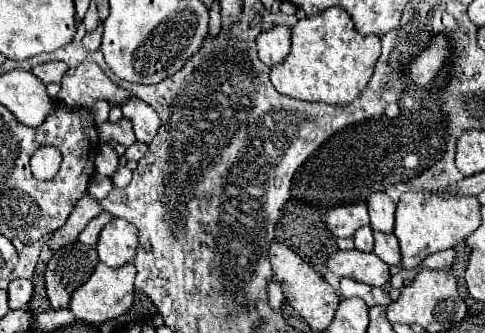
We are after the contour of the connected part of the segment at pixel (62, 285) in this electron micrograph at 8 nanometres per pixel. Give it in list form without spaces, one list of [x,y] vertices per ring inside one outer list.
[[[79,242],[65,246],[63,250],[53,254],[45,270],[47,296],[53,310],[69,308],[71,294],[87,282],[87,278],[95,270],[95,264],[97,264],[95,250],[79,246]]]

